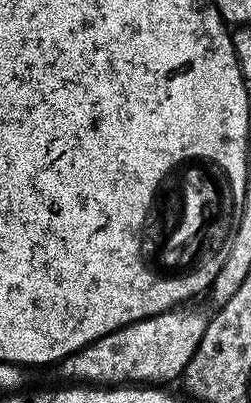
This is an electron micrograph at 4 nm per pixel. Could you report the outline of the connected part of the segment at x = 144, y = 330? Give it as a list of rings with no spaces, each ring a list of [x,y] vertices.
[[[178,307],[175,309],[168,309],[165,313],[160,313],[159,315],[155,315],[154,317],[148,317],[147,319],[143,319],[142,321],[136,321],[135,323],[131,323],[130,325],[124,325],[121,329],[116,329],[115,331],[111,331],[107,335],[103,335],[99,339],[95,339],[90,345],[85,345],[79,351],[75,351],[70,357],[64,357],[63,360],[59,363],[59,369],[61,369],[61,373],[66,378],[64,379],[69,383],[88,383],[90,385],[96,385],[98,387],[116,387],[119,385],[147,385],[150,387],[160,386],[162,383],[169,383],[165,381],[173,381],[182,376],[185,372],[185,368],[187,367],[187,363],[191,363],[191,359],[195,355],[195,351],[199,347],[199,343],[203,339],[203,335],[205,334],[205,326],[207,324],[206,314],[201,314],[197,309],[185,309],[189,307]]]

